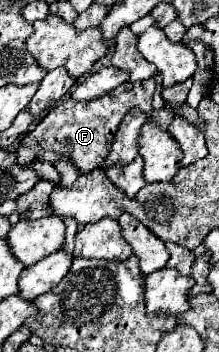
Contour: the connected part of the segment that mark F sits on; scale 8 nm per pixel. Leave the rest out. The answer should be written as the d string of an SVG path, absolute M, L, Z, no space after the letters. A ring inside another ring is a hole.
M145 79L145 81L135 81L135 83L123 83L119 85L117 89L113 89L111 93L105 93L93 101L73 101L73 99L63 99L57 107L53 107L47 117L31 131L27 133L19 147L17 147L17 161L19 165L33 165L35 159L39 161L49 161L49 163L55 163L55 159L59 159L61 155L67 155L75 167L81 169L81 173L89 173L91 169L95 167L101 167L105 157L111 153L111 143L113 143L113 137L123 121L123 117L133 109L133 107L139 107L139 109L147 109L147 113L151 111L151 119L155 123L161 125L161 129L167 129L169 123L171 123L171 117L175 113L179 113L181 117L185 117L187 121L191 121L193 125L201 125L203 127L203 121L199 119L197 111L193 107L189 107L187 103L179 105L175 111L171 107L163 109L163 111L155 111L151 107L151 101L153 101L153 95L155 95L155 79Z

